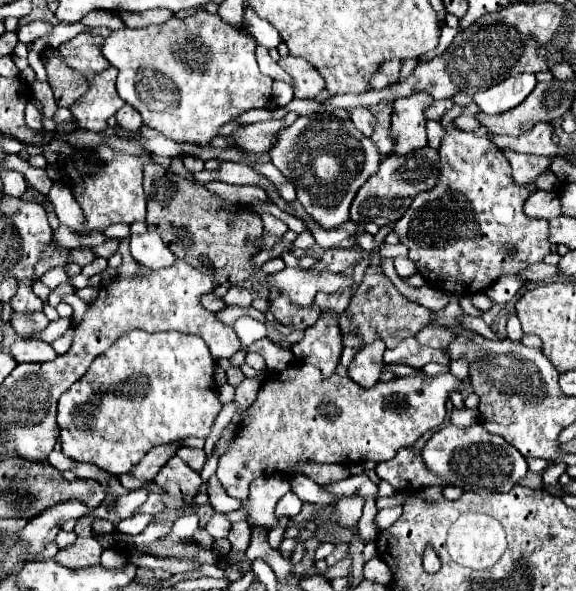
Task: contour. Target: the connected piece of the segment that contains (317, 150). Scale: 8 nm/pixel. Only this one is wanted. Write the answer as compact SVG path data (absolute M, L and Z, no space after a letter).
M329 113L297 117L291 127L279 131L267 155L287 181L291 181L295 189L299 187L297 199L323 229L339 227L349 219L349 205L357 189L381 163L377 147L369 137L365 137L349 119L337 119Z

